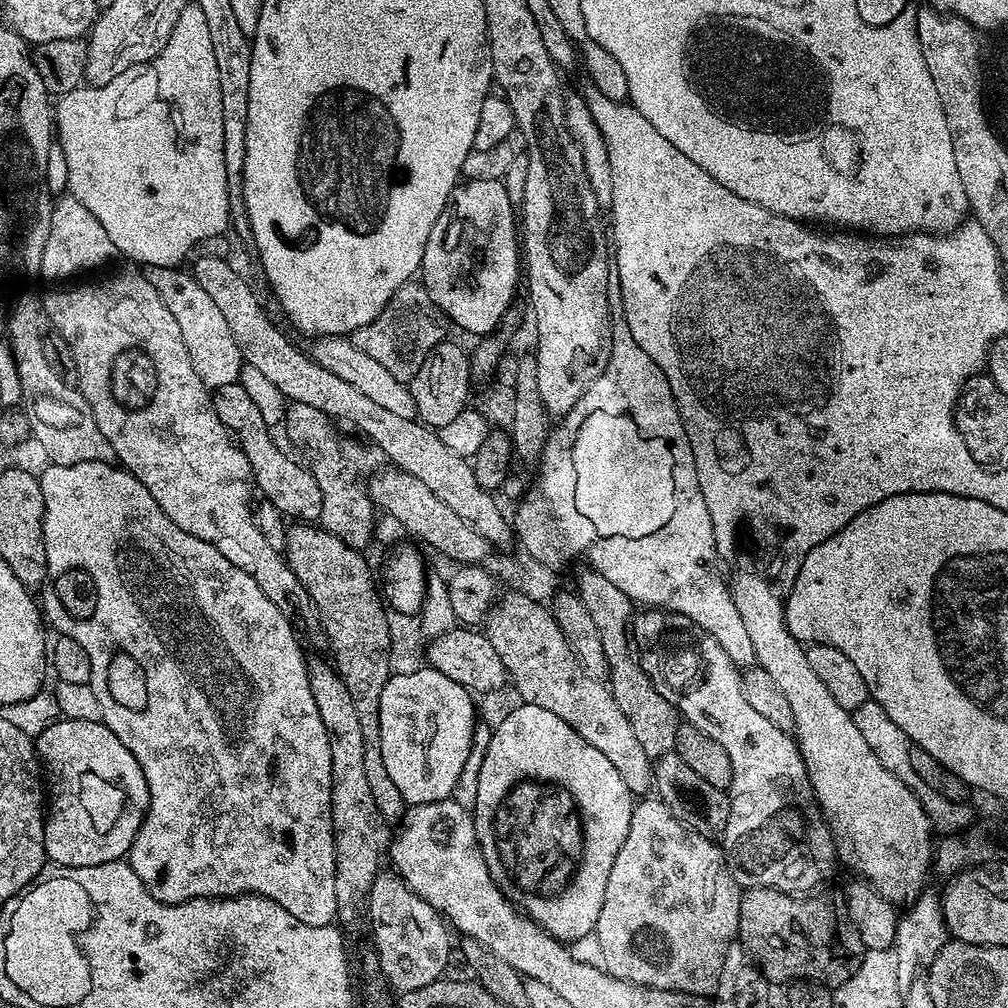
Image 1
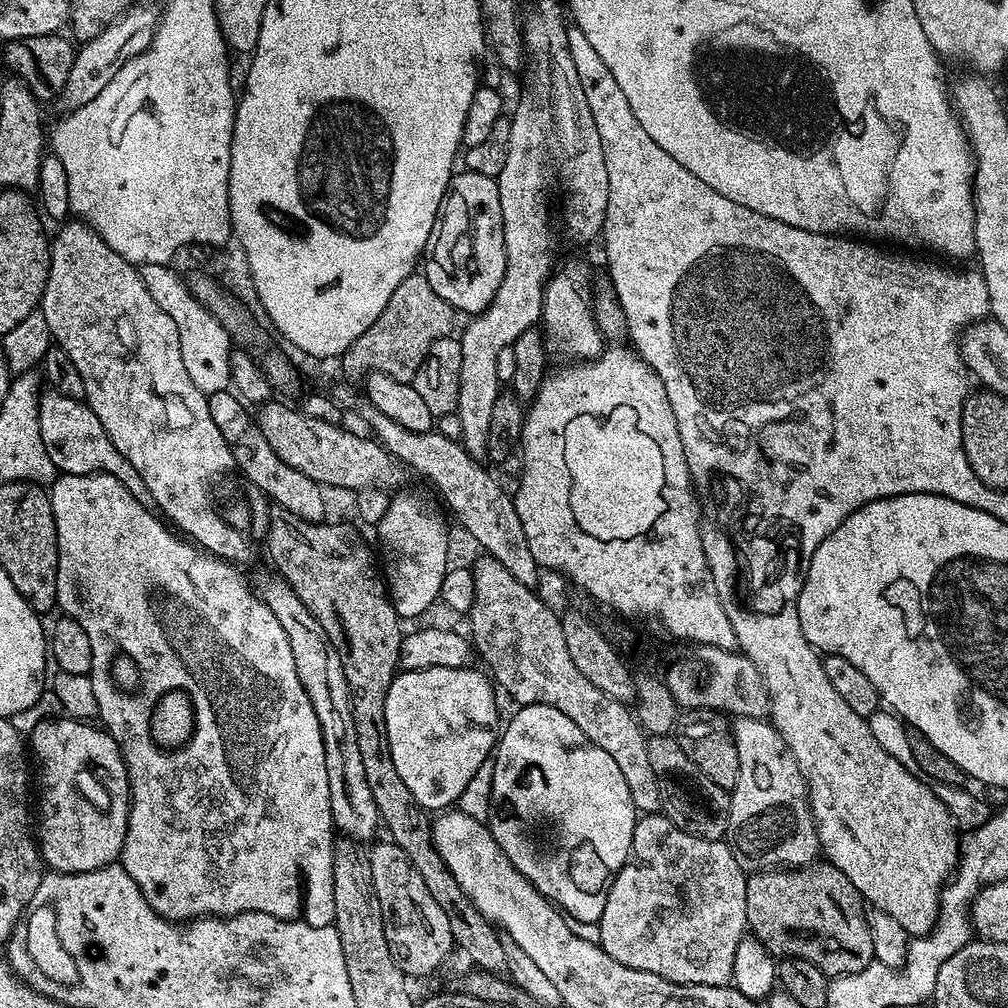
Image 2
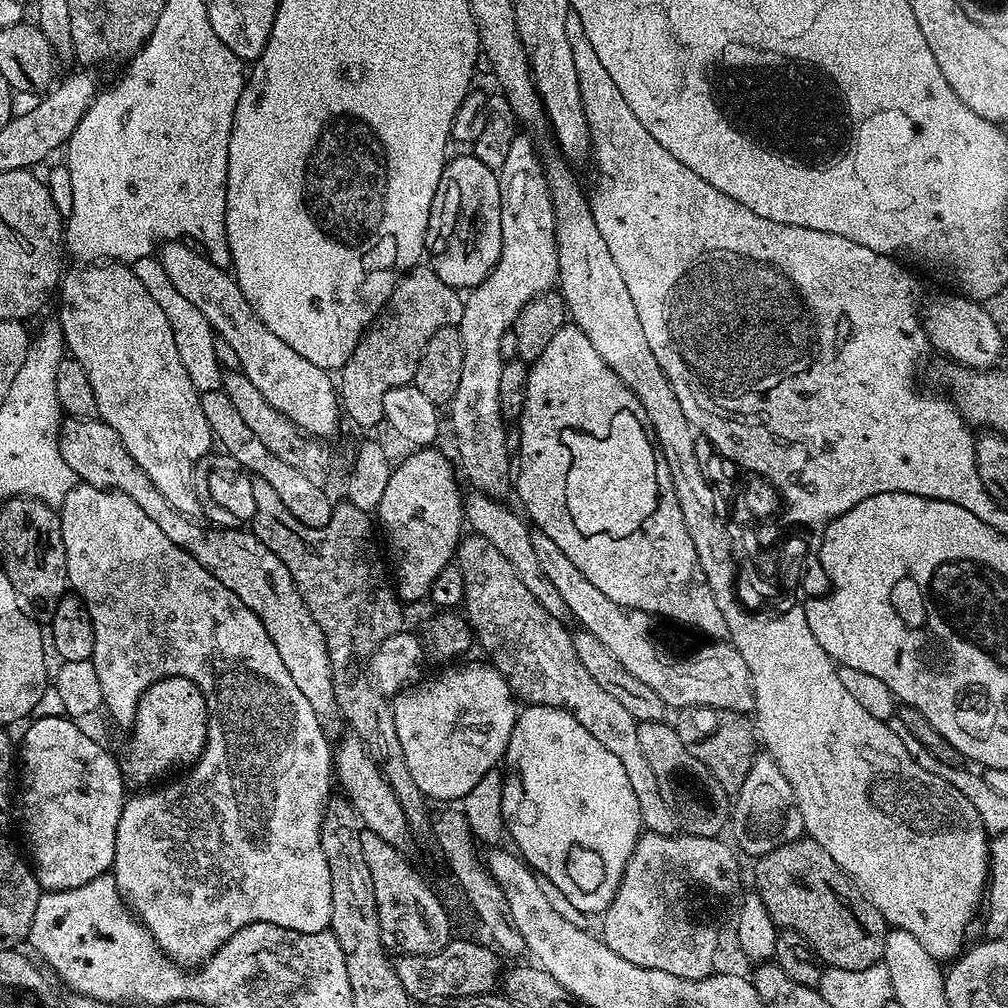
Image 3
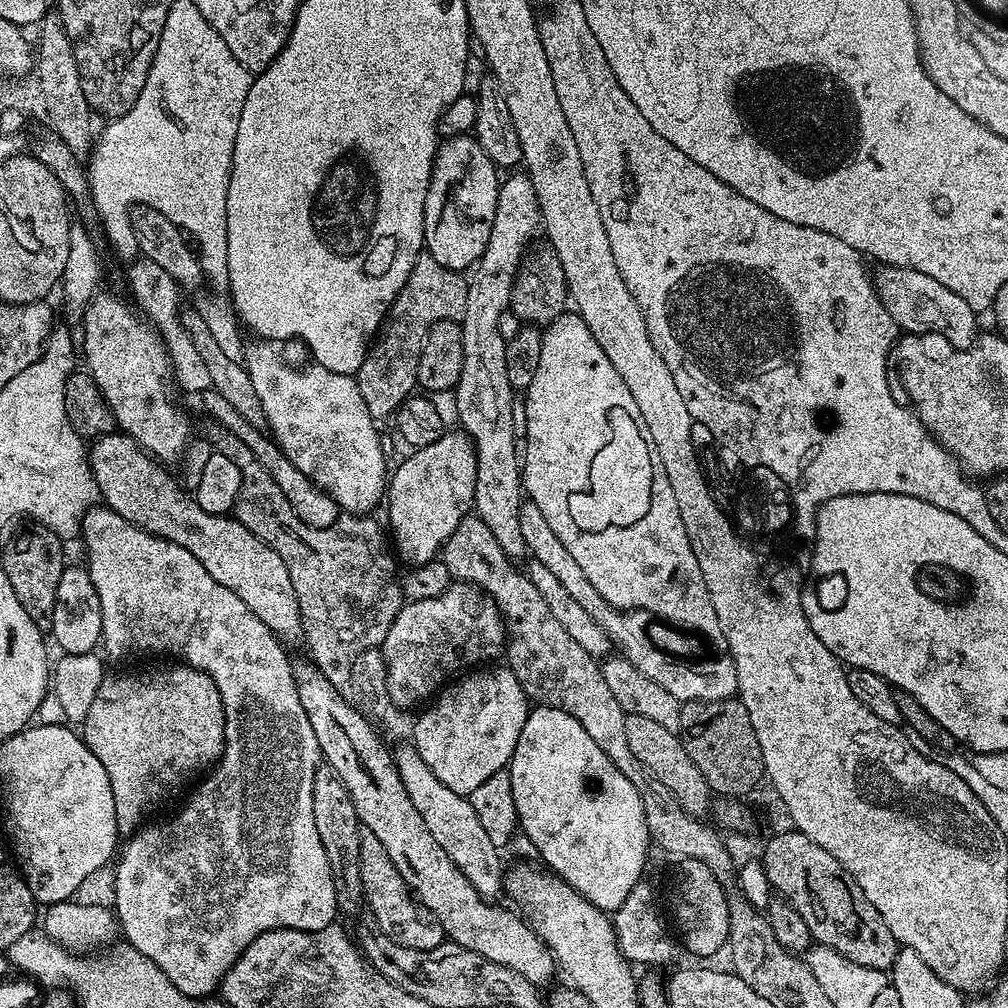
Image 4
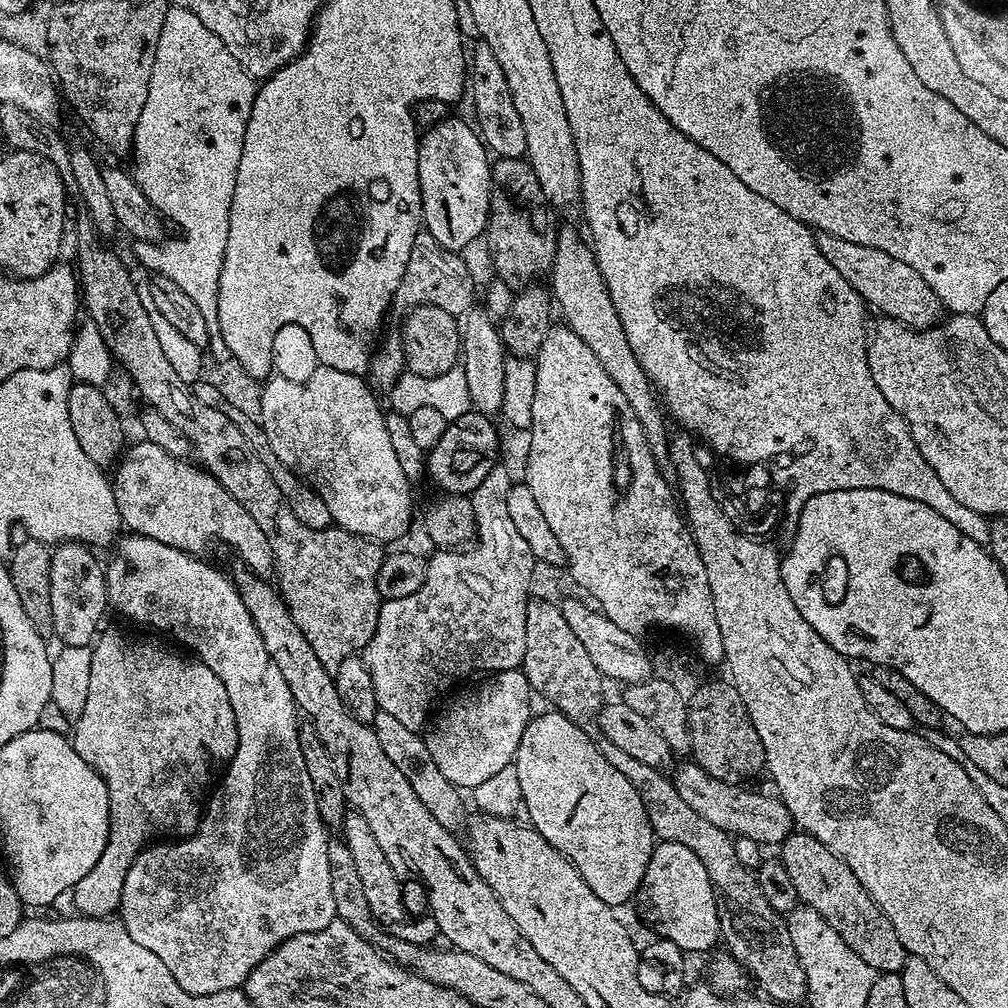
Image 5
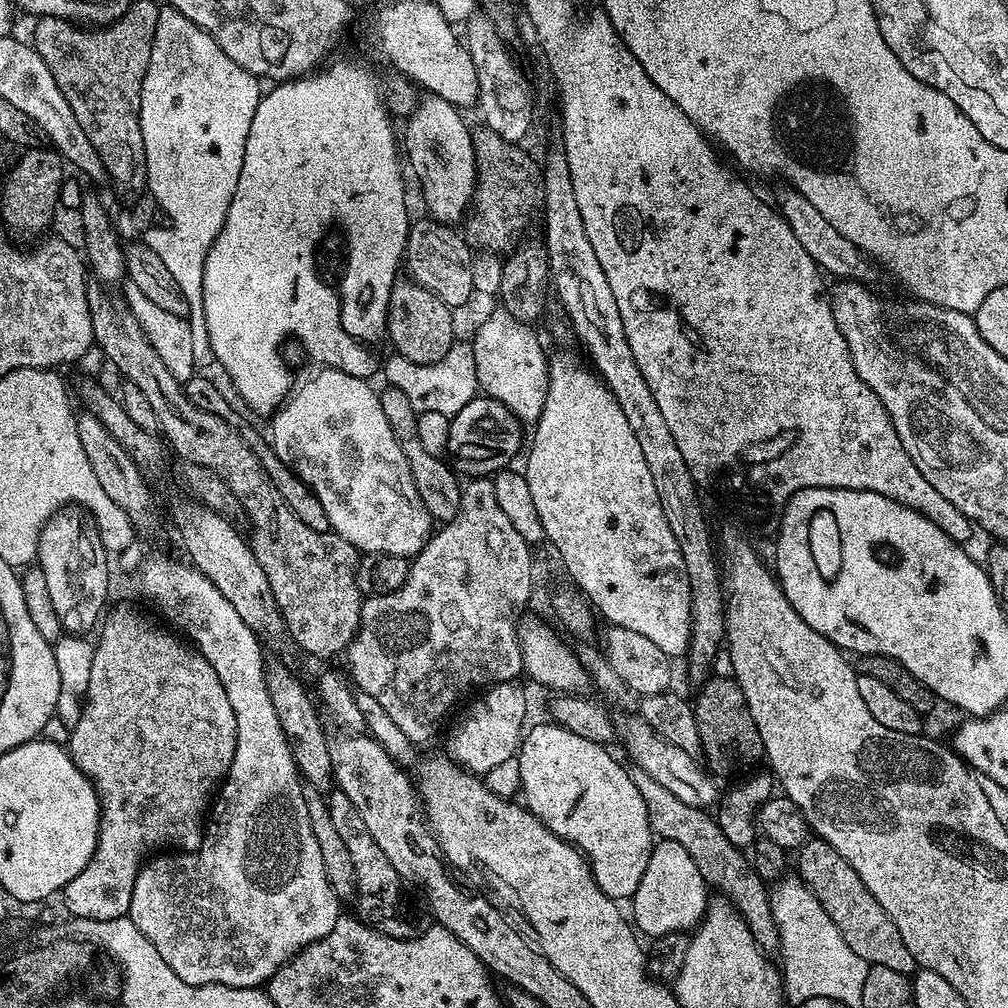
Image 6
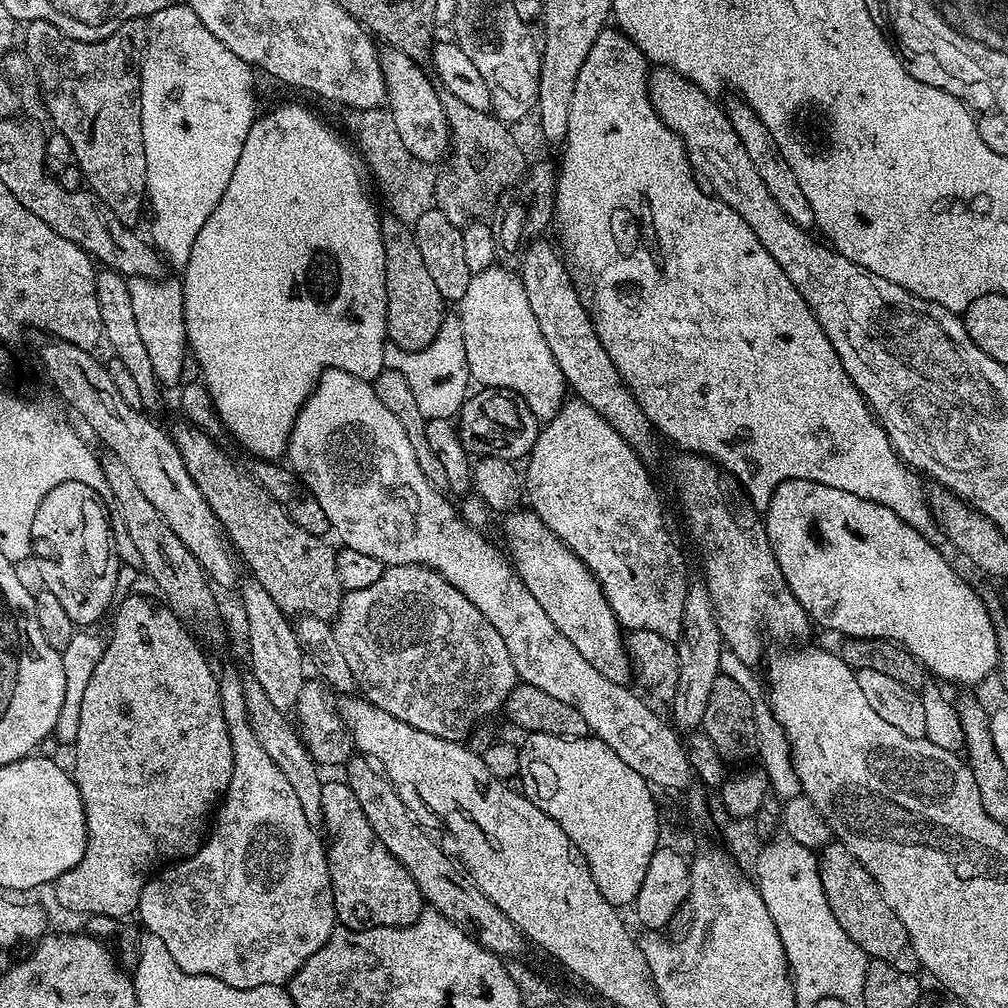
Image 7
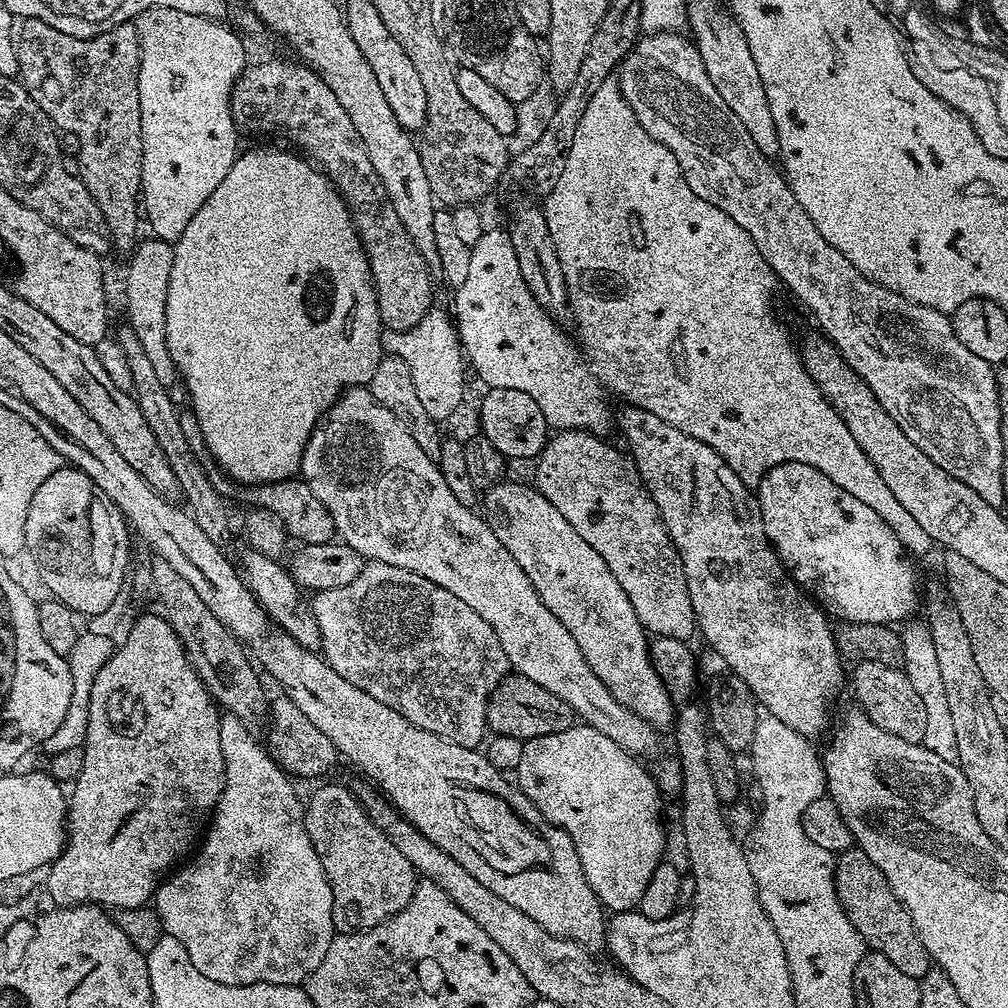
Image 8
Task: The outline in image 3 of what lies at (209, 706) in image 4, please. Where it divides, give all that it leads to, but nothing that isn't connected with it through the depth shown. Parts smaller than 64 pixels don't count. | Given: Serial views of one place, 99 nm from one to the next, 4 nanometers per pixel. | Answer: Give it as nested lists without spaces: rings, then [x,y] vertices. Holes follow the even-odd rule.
[[[167,676],[156,680],[140,695],[136,719],[131,723],[130,731],[132,731],[132,737],[128,740],[128,753],[125,754],[124,760],[122,756],[122,772],[131,783],[133,780],[134,783],[140,784],[136,786],[151,785],[156,782],[151,780],[158,779],[163,772],[170,771],[172,767],[183,769],[185,766],[191,766],[203,754],[208,733],[206,698],[202,690],[198,690],[198,686],[190,678]]]

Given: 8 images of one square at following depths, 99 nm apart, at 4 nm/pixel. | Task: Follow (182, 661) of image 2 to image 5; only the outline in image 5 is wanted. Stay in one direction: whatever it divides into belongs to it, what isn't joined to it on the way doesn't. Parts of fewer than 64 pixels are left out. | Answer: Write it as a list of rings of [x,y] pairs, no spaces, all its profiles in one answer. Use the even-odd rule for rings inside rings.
[[[124,534],[119,537],[115,548],[116,557],[106,564],[109,605],[113,609],[117,608],[126,619],[133,620],[136,624],[153,624],[154,627],[161,628],[164,632],[172,632],[174,639],[181,640],[189,648],[185,648],[189,653],[195,654],[203,664],[210,666],[210,670],[214,670],[214,674],[218,674],[222,686],[226,686],[230,707],[234,710],[234,718],[238,722],[236,753],[234,758],[228,761],[222,773],[222,779],[215,785],[215,788],[217,787],[216,793],[213,796],[211,793],[207,797],[198,830],[194,835],[181,839],[179,842],[156,842],[145,848],[143,852],[138,853],[126,874],[126,886],[122,886],[122,902],[118,909],[119,919],[123,920],[130,938],[134,938],[134,942],[139,942],[141,946],[146,946],[146,950],[150,950],[150,954],[155,954],[166,965],[166,970],[170,970],[174,982],[178,982],[178,986],[182,986],[182,990],[195,996],[218,994],[222,990],[243,986],[254,968],[261,964],[282,942],[286,942],[298,934],[322,930],[326,926],[330,926],[330,922],[336,919],[334,893],[330,891],[328,845],[326,835],[324,836],[326,828],[320,823],[314,790],[310,786],[310,778],[306,774],[306,762],[302,762],[300,729],[298,719],[296,720],[298,709],[296,703],[292,701],[290,686],[286,686],[286,681],[278,671],[278,666],[274,666],[274,658],[270,658],[266,645],[262,642],[262,634],[258,634],[258,628],[254,626],[250,612],[246,610],[246,606],[240,598],[240,592],[237,591],[233,581],[229,577],[227,580],[218,569],[211,568],[199,555],[171,548],[154,538]]]

